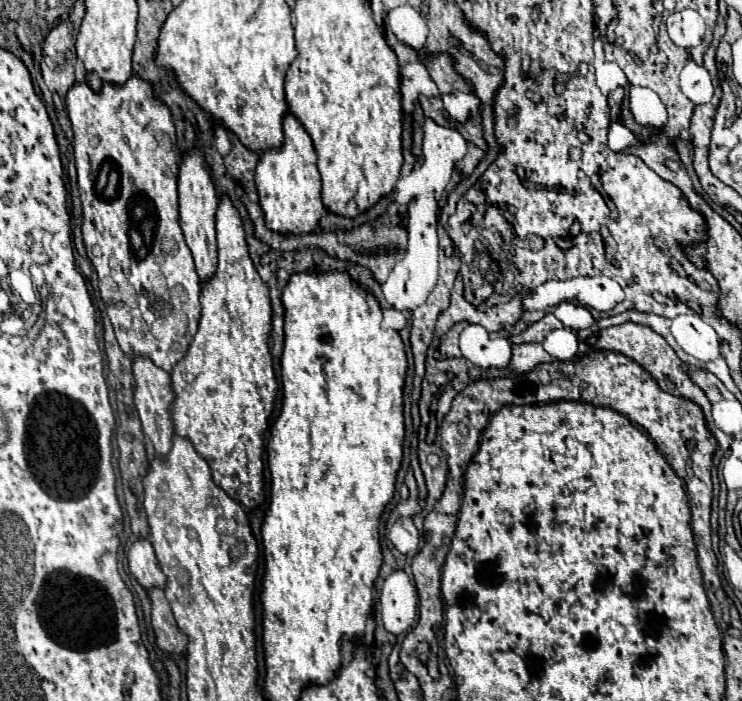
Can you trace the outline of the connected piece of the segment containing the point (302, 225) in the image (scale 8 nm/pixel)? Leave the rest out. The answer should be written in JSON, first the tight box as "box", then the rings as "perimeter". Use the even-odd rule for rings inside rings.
{"box":[254,113,326,235],"perimeter":[[[290,113],[284,117],[282,149],[264,151],[260,155],[254,179],[266,227],[270,227],[270,231],[282,231],[282,235],[304,235],[314,231],[314,227],[318,227],[320,219],[326,215],[326,209],[320,201],[320,173],[316,169],[312,139]]]}

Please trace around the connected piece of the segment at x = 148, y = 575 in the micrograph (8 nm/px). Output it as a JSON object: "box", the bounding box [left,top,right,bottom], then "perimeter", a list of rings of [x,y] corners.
{"box":[128,539,166,589],"perimeter":[[[146,539],[136,541],[130,551],[128,551],[128,565],[130,565],[130,573],[136,577],[136,581],[146,589],[154,589],[154,587],[166,587],[166,575],[162,573],[152,543]]]}

